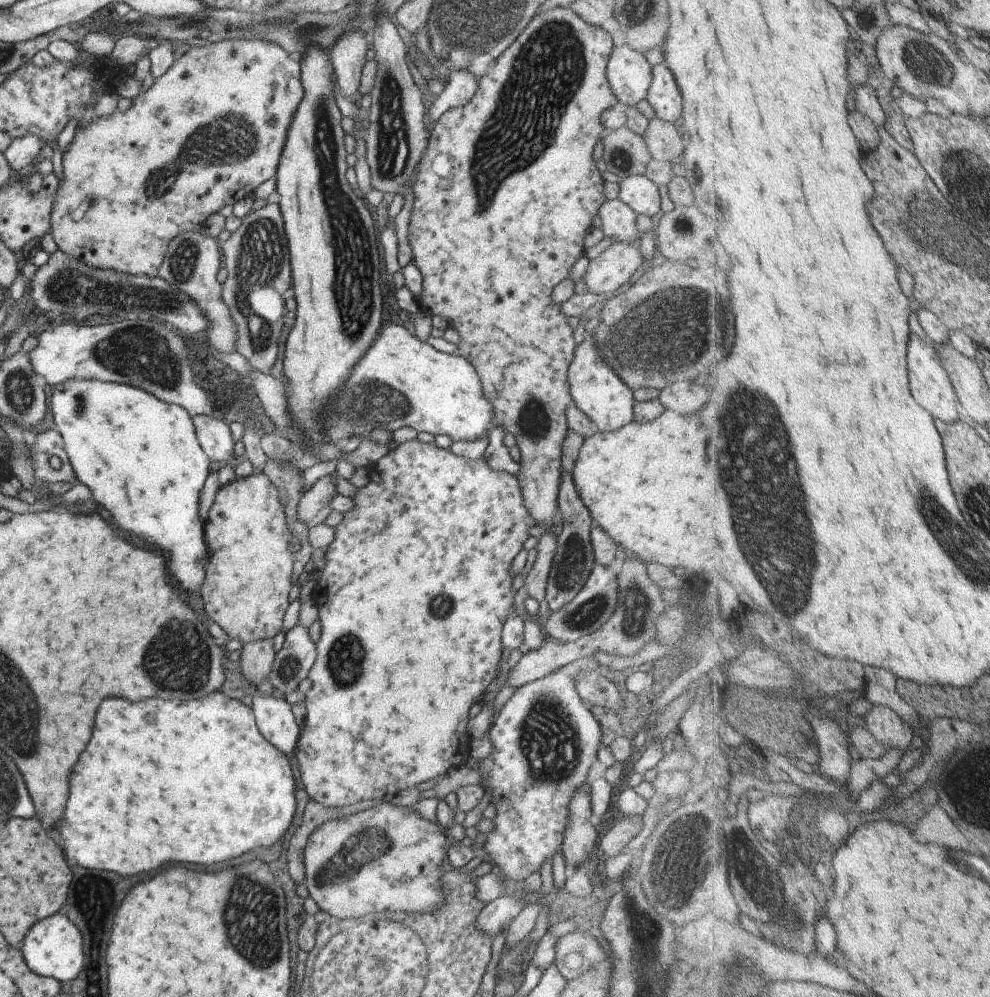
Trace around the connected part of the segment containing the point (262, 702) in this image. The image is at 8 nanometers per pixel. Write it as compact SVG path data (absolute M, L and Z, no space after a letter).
M256 690L251 694L251 710L257 730L273 748L289 758L295 752L300 733L300 727L295 725L290 707L278 695L263 697L255 694Z

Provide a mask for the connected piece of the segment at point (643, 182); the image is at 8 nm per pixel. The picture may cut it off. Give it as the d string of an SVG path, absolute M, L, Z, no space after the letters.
M629 175L618 182L617 199L636 215L653 216L659 210L657 185L645 175Z

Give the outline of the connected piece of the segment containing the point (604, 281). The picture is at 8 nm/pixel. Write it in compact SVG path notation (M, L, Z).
M637 239L633 240L633 242L631 243L629 241L615 241L611 243L605 250L603 250L603 252L599 254L599 256L591 259L588 262L583 276L583 280L587 286L587 290L590 293L593 293L595 296L599 297L600 299L609 298L610 296L621 291L629 284L629 278L631 278L631 274L633 274L633 272L636 272L637 268L641 264L641 260L643 260L641 254L639 253L639 249L639 242Z

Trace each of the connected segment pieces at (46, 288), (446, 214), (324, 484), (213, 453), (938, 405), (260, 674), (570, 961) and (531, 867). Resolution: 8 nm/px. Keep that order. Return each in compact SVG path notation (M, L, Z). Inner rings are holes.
M56 249L48 254L47 261L36 267L30 280L30 299L42 314L52 314L71 320L81 320L91 314L122 316L132 310L147 312L161 323L174 328L178 334L204 332L208 319L187 298L185 293L168 285L159 277L131 276L111 269L98 269L81 262L81 259Z
M568 6L553 7L534 14L533 18L526 23L525 30L514 38L513 44L510 44L507 50L502 51L489 67L488 73L477 82L473 98L465 106L447 109L432 124L432 128L428 132L428 143L424 154L415 170L415 180L412 186L413 200L408 220L407 240L412 252L412 262L421 275L421 293L416 297L417 303L424 314L431 317L440 316L449 327L455 329L455 332L459 334L460 341L456 344L453 355L465 359L474 368L475 374L480 380L480 393L492 408L493 426L501 426L513 435L520 452L519 471L515 477L520 486L522 501L536 524L546 528L545 533L533 549L537 554L534 555L531 567L524 579L525 585L522 588L527 597L534 598L537 602L544 598L547 575L556 549L556 539L553 537L553 532L549 530L549 523L557 510L556 496L561 470L561 441L568 430L565 408L572 400L566 372L576 347L573 335L571 335L573 330L569 327L563 311L553 303L551 291L558 282L567 278L573 262L583 255L583 238L591 229L591 217L596 214L599 205L605 200L601 193L604 180L591 160L591 152L604 131L599 121L601 112L607 108L613 108L618 102L609 88L605 74L606 62L612 48L609 30L583 22Z
M333 474L321 477L318 481L299 497L296 506L297 520L307 528L314 527L325 520L325 517L332 511L329 506L329 499L336 494L332 478Z
M197 415L192 417L197 442L212 463L230 464L235 460L234 441L228 425L221 419Z
M913 334L909 342L909 376L913 378L913 394L917 394L917 402L921 402L921 406L925 406L931 414L937 414L935 418L949 424L961 420L960 396L954 382L938 352L935 352L933 343L919 334Z
M261 639L239 646L238 671L252 686L268 678L275 653L271 639Z
M585 929L557 937L552 964L566 981L574 979L591 970L591 963L599 964L607 959L606 952L599 945Z
M577 659L575 662L560 666L557 670L525 683L515 689L511 697L492 720L487 737L492 750L489 756L477 761L475 770L479 772L480 782L477 786L489 794L488 802L495 807L495 816L491 819L493 827L475 842L481 845L489 861L500 870L503 879L516 887L529 874L538 873L545 860L560 853L562 834L567 824L567 807L575 791L587 786L591 766L598 762L598 748L602 732L593 716L591 706L586 705L575 691L575 678L578 674L593 670L591 662Z

